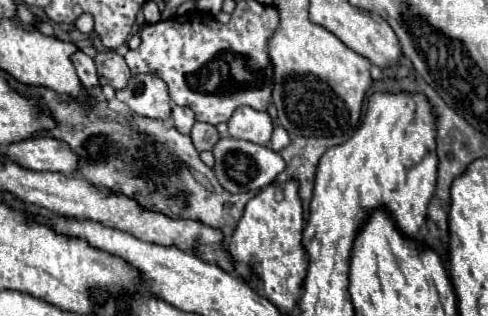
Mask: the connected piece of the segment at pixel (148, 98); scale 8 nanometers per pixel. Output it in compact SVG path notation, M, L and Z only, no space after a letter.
M155 73L131 75L127 87L117 91L115 97L123 101L133 113L143 117L167 119L171 113L167 83Z

